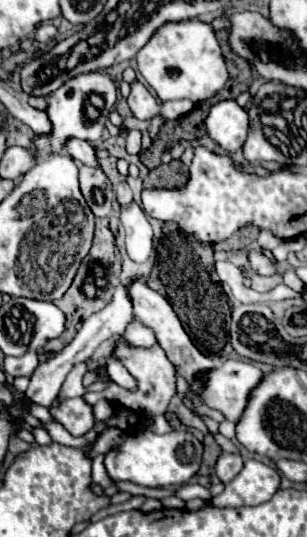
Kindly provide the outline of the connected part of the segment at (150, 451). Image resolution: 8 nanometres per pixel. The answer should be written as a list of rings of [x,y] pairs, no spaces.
[[[188,429],[156,435],[152,431],[138,431],[130,435],[124,445],[106,453],[106,469],[114,481],[132,481],[146,487],[180,487],[198,473],[202,463],[202,441]]]

